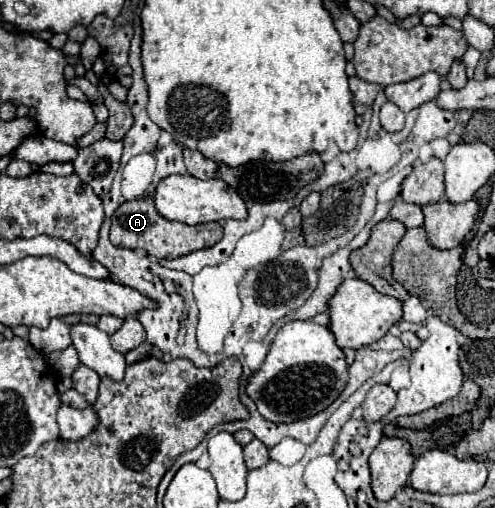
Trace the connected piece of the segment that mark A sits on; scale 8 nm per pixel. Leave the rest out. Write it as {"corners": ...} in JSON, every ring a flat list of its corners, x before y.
{"corners":[[139,198,133,202,125,202,123,206,117,208,117,212,111,218,111,242,121,248,141,248,151,256,161,258,179,258,189,252,201,250,201,248,211,248,223,238,223,228,219,222,207,222,207,224,197,224,197,226,187,226,183,222,171,222,163,218,153,204,153,198]]}

